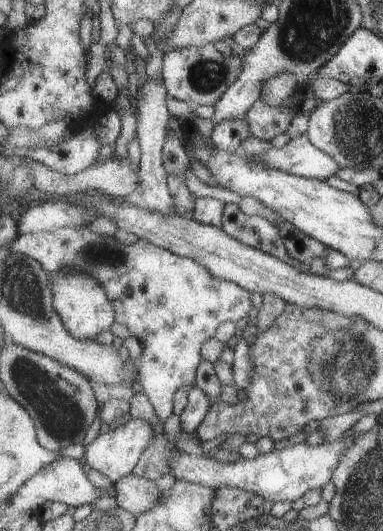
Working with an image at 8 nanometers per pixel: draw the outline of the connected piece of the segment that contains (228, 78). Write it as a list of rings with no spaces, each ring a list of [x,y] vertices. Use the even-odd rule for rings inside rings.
[[[214,43],[174,49],[164,56],[164,80],[174,98],[185,100],[190,105],[216,105],[240,78],[243,64],[243,58],[238,56],[226,58]]]

